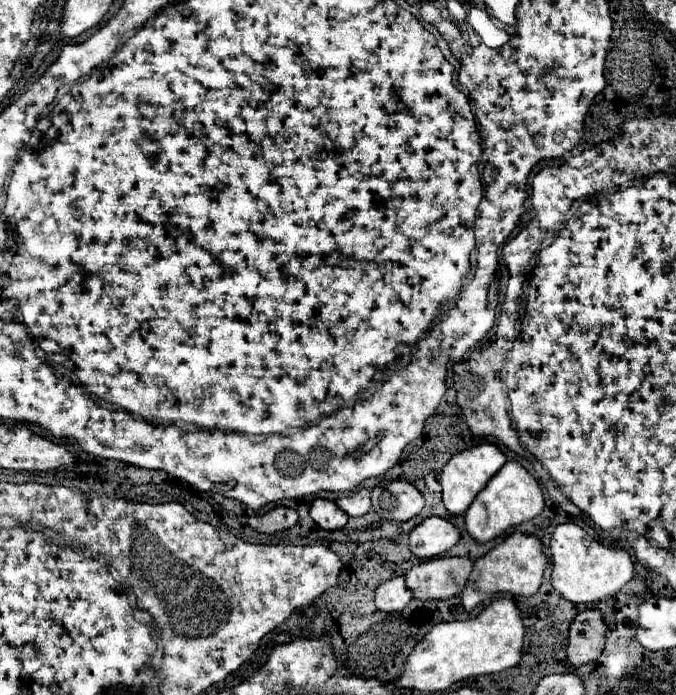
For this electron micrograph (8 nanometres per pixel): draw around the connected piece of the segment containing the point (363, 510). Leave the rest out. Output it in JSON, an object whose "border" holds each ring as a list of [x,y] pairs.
{"border":[[[368,489],[356,491],[356,493],[348,495],[348,497],[338,499],[336,505],[342,511],[346,511],[350,517],[364,517],[370,511],[370,491]]]}

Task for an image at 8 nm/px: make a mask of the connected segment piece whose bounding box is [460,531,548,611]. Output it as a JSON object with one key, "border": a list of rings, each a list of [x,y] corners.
{"border":[[[512,533],[506,541],[496,545],[490,553],[480,557],[474,563],[474,571],[470,579],[466,581],[466,587],[460,593],[462,607],[466,611],[472,611],[480,603],[488,601],[496,593],[512,593],[512,595],[522,595],[522,597],[532,597],[542,583],[544,569],[546,569],[546,555],[542,553],[542,543],[534,535],[526,533]]]}

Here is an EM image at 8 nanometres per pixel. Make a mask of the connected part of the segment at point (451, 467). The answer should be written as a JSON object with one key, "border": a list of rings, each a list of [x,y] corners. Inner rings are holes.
{"border":[[[482,443],[482,445],[476,445],[472,449],[466,449],[466,451],[456,453],[446,463],[446,467],[442,469],[442,475],[440,475],[442,501],[444,501],[444,507],[448,509],[448,513],[450,515],[464,515],[466,509],[472,505],[474,497],[502,469],[504,463],[506,463],[506,455],[496,445],[492,445],[492,443]]]}

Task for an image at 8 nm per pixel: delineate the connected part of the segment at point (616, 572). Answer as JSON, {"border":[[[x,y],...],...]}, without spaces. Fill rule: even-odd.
{"border":[[[576,523],[558,525],[550,539],[552,587],[570,603],[598,603],[616,595],[634,575],[634,563],[626,551],[614,551],[594,541]]]}

